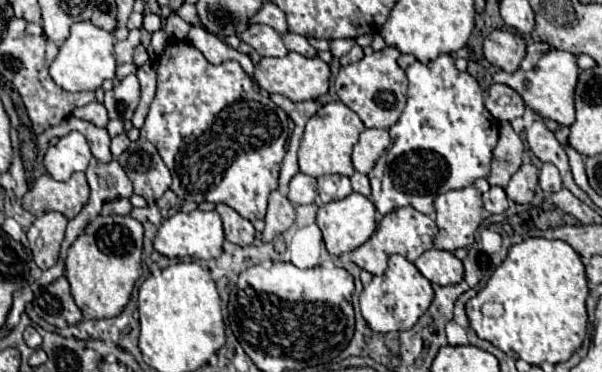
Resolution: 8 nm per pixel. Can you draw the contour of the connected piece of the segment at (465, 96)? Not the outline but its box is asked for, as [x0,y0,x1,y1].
[368,55,500,215]

